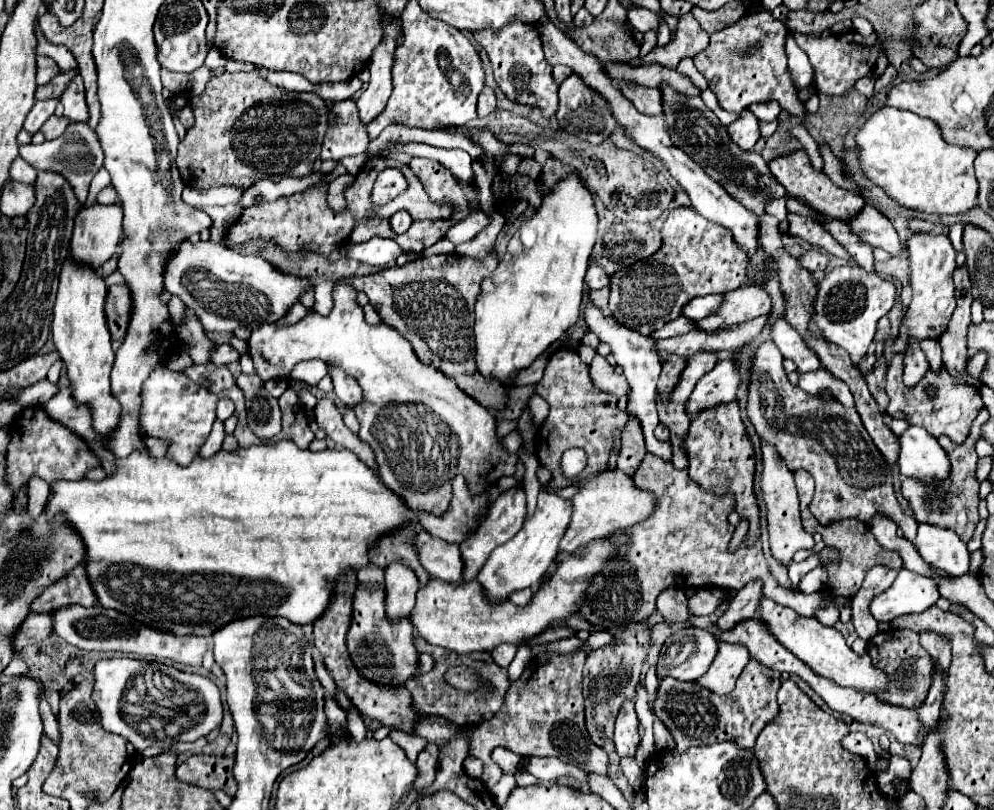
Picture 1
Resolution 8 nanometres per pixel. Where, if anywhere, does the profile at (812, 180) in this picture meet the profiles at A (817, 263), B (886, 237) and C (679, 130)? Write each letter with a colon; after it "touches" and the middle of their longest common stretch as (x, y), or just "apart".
A: apart
B: touches (854, 211)
C: touches (776, 179)

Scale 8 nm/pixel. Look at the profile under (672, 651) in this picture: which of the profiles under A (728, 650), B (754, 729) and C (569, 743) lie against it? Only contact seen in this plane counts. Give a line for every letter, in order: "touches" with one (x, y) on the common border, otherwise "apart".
A: touches (711, 662)
B: touches (677, 679)
C: apart

